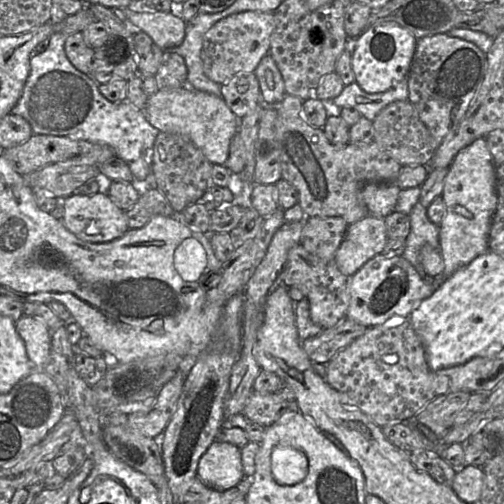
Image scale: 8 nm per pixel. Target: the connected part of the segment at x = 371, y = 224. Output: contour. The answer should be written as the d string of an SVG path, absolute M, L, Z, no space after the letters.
M367 215L350 224L335 254L335 263L345 276L352 276L367 261L382 254L388 240L384 218Z

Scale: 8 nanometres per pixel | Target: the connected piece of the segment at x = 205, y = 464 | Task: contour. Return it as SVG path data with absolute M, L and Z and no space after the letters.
M215 440L201 456L197 477L210 489L228 490L245 479L240 449Z

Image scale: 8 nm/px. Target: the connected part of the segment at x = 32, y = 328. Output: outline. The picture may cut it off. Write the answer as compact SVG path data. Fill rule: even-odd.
M22 316L15 322L16 330L26 346L27 356L35 369L43 369L47 363L51 348L51 332L40 317Z

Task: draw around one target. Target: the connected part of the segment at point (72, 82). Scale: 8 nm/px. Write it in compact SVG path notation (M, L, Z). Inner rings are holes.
M54 32L49 37L49 46L41 53L31 57L30 73L26 80L22 95L13 107L11 113L19 115L29 122L33 134L65 136L74 140L84 140L96 144L106 144L112 147L116 156L125 161L134 177L134 182L140 187L149 181L151 164L144 159L148 149L154 149L154 143L160 130L152 126L142 110L133 107L127 100L110 102L98 90L95 80L77 70L68 60L64 45L67 36Z

